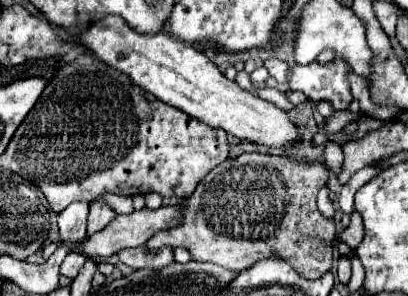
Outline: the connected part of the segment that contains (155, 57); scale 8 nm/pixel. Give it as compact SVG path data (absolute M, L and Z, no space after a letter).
M105 16L103 20L85 28L79 38L103 62L125 72L135 84L147 92L153 92L161 102L183 110L191 118L211 128L221 128L241 140L283 150L293 148L301 140L297 126L289 120L285 110L249 90L239 88L233 80L227 80L205 54L181 40L175 40L173 36L143 36L131 30L119 16Z

